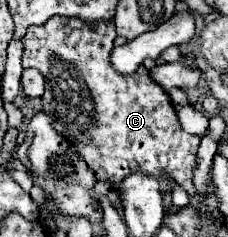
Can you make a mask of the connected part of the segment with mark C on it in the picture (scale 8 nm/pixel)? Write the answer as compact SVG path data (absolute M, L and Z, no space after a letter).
M53 16L43 26L31 26L27 30L23 38L23 68L37 68L43 74L45 84L53 90L57 88L57 100L43 102L43 110L53 118L53 126L59 134L69 136L73 142L79 142L79 154L85 158L89 168L95 170L97 180L111 180L111 190L115 190L119 180L135 170L147 172L151 176L159 176L163 172L179 186L183 186L189 196L193 196L195 186L191 174L197 164L197 148L201 144L201 136L187 134L181 128L169 94L151 78L145 66L129 76L113 70L111 50L115 36L115 24L107 20L87 24L79 18Z

